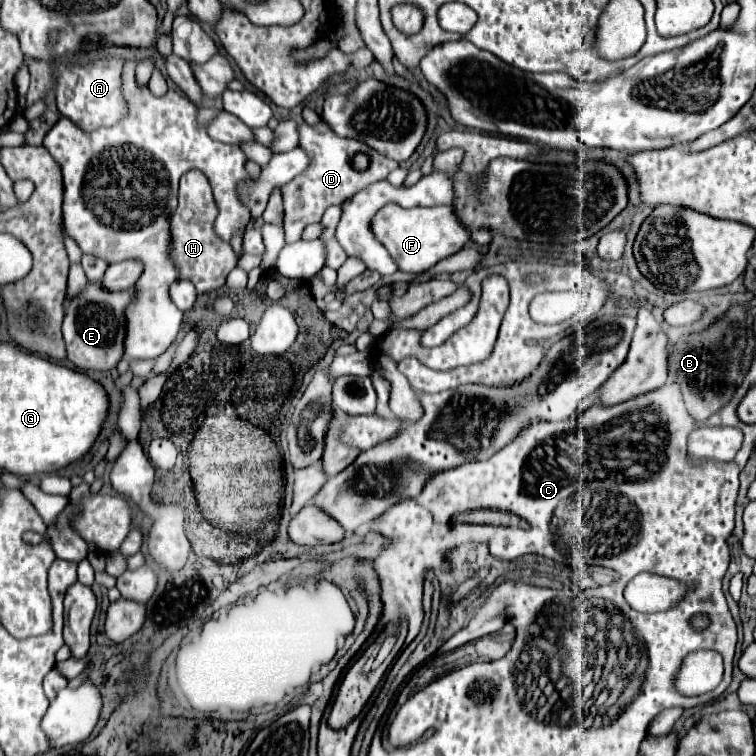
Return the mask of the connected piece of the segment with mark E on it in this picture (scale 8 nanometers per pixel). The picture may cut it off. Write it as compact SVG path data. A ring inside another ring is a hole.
M89 282L83 294L67 302L67 314L63 320L63 336L67 342L67 360L81 372L87 370L111 370L123 356L125 340L125 316L123 310L131 302L131 290L109 294L99 288L99 282Z

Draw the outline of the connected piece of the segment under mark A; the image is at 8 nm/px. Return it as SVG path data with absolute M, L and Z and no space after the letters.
M101 58L89 66L59 66L57 80L57 108L83 130L111 126L125 116L125 102L121 96L121 68L119 58Z

